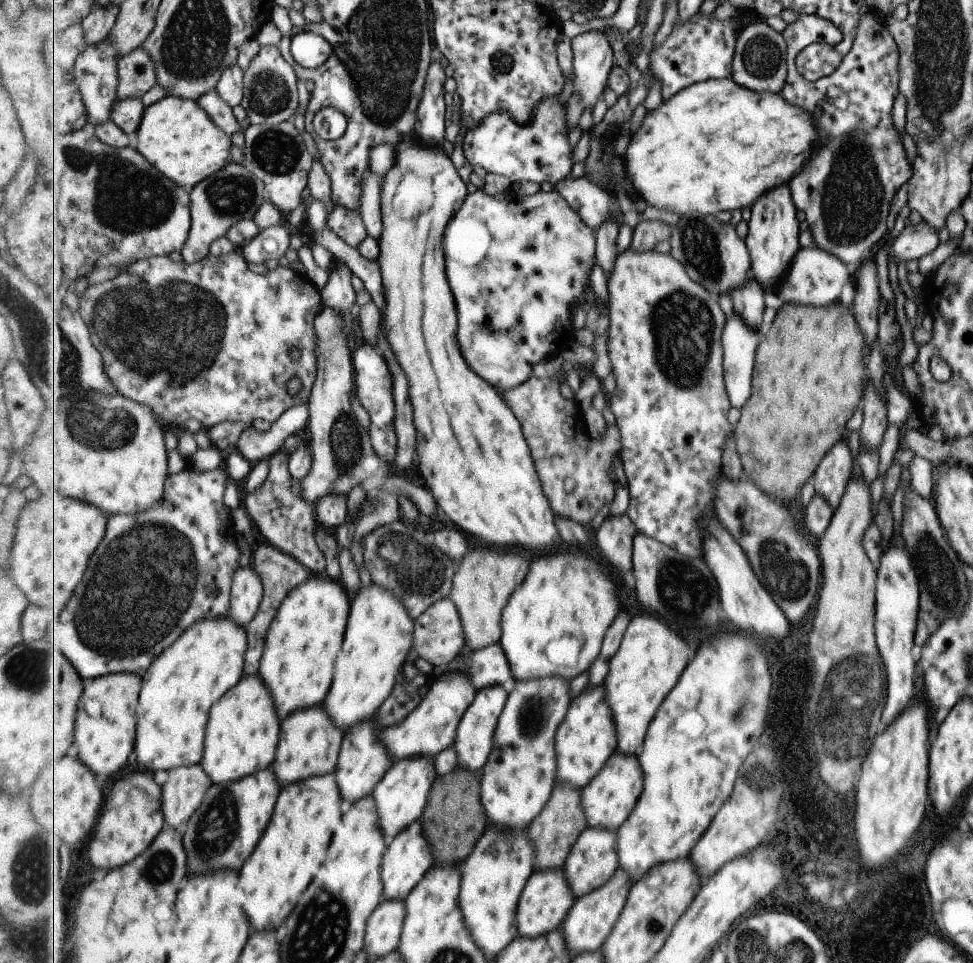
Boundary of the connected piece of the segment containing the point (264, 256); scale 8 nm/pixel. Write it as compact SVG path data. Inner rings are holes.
M284 222L265 229L246 243L241 251L249 262L265 264L273 258L278 259L291 246L291 232Z

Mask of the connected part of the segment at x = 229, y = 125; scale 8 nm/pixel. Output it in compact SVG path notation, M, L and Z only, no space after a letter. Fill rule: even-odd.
M216 90L207 92L197 100L197 104L211 116L211 120L227 134L233 135L237 132L244 132L243 126L233 114L233 107L229 106Z

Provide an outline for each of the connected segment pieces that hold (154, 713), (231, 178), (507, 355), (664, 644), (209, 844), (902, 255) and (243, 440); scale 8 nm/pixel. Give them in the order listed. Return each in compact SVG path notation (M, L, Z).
M230 615L200 620L151 663L139 700L137 762L149 770L173 770L203 760L211 709L243 679L247 634Z
M231 162L222 171L215 172L203 180L190 192L192 206L192 225L187 244L181 251L187 264L201 262L210 255L211 245L215 240L226 236L230 228L241 220L255 218L257 211L267 200L266 184L244 163Z
M482 188L469 193L461 210L451 221L451 228L447 228L447 276L451 276L451 290L455 292L459 300L458 316L461 320L459 344L463 344L463 356L467 356L467 362L471 364L471 368L475 368L479 376L489 380L489 384L494 385L502 393L527 382L534 375L534 365L541 363L543 358L551 356L557 350L559 334L565 330L565 324L571 320L571 308L585 300L585 286L592 287L591 271L597 264L597 259L597 232L583 220L556 188L549 192L539 191L534 195L517 197L515 200L505 200L505 197L499 194L486 194Z
M643 614L631 622L619 652L611 661L607 680L604 681L607 686L607 704L611 704L611 712L615 712L618 724L619 754L633 756L637 750L641 750L647 731L658 715L659 706L677 686L691 658L693 656L687 642L671 632L659 618Z
M269 770L234 783L213 785L201 808L193 813L184 827L189 872L209 874L227 868L241 870L273 818L279 792L277 778Z
M921 220L916 225L905 225L899 235L889 246L888 258L895 264L918 260L921 256L929 254L939 244L937 232Z
M308 404L292 406L265 432L247 426L236 446L252 464L269 460L273 454L283 450L287 438L301 432L308 425L309 412Z

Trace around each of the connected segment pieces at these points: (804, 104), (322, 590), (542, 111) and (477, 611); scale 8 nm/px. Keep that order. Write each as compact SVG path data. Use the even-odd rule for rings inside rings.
M864 1L860 7L859 22L849 52L829 76L816 81L807 80L797 72L795 58L803 48L811 44L811 40L815 40L817 28L813 26L817 26L817 16L800 15L799 20L788 24L783 31L788 44L787 64L790 75L787 76L787 84L783 88L782 95L794 106L811 112L811 116L815 116L815 122L821 128L821 134L829 136L827 142L823 144L823 152L813 152L801 176L795 176L791 184L791 192L795 192L795 204L804 211L811 224L810 233L815 247L823 248L833 256L839 256L843 264L852 267L857 266L866 256L871 258L877 246L885 239L885 222L891 200L899 186L911 178L912 173L911 163L907 161L905 150L901 148L903 146L901 133L891 126L891 110L898 94L899 64L897 47L887 32L885 22L885 17L873 11ZM829 86L847 90L848 104L845 110L840 110L831 103L830 98L827 97Z
M312 575L283 601L270 626L260 666L263 682L275 692L279 716L285 719L299 710L323 704L331 690L335 658L346 638L353 597L341 581L317 576Z
M547 96L534 110L534 115L527 124L519 124L511 112L495 112L483 118L481 124L477 124L473 130L466 131L463 142L463 154L472 166L481 166L486 172L501 174L511 180L512 183L531 180L543 184L550 182L556 186L567 179L573 170L573 147L569 145L567 136L571 131L570 113L567 112L568 102L560 103L559 96Z
M475 548L459 563L457 574L453 578L453 592L449 598L458 606L466 633L466 646L472 651L501 642L503 611L514 592L525 582L527 574L529 574L527 558L515 552L495 552L489 548Z

